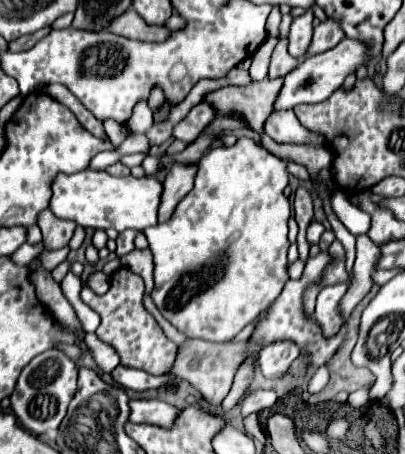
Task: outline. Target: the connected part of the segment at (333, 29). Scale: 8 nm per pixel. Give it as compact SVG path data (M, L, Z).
M327 18L325 22L321 22L321 24L313 30L313 42L311 42L311 50L307 52L307 56L319 54L319 52L323 52L323 50L333 48L343 36L345 36L345 32L341 30L339 20Z

